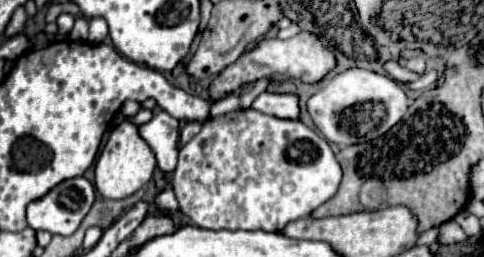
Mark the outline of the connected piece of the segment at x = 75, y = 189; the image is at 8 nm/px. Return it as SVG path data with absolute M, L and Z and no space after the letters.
M85 177L67 179L67 181L59 183L57 187L53 187L45 197L41 197L39 201L33 201L27 207L27 223L29 223L29 227L33 227L37 231L43 229L53 235L71 235L77 231L83 217L89 213L93 199L95 199L95 187Z

